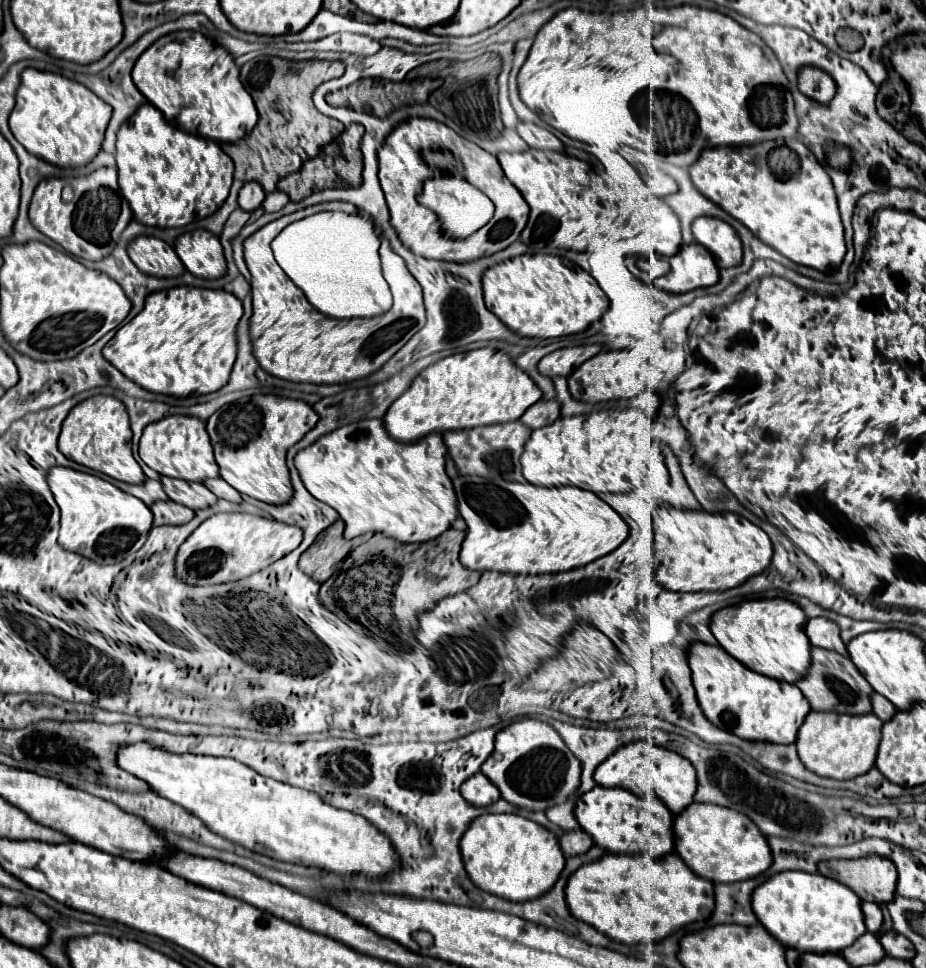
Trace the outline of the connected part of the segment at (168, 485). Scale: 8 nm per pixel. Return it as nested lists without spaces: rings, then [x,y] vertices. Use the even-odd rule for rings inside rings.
[[[161,477],[161,483],[171,501],[181,503],[193,511],[207,509],[217,503],[217,497],[203,483],[181,481],[181,479],[173,479],[173,477]]]

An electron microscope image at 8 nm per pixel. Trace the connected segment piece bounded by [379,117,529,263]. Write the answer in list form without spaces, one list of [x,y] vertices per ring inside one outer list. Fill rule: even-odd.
[[[409,117],[407,121],[401,121],[387,135],[385,143],[379,149],[379,181],[381,181],[381,189],[383,189],[387,205],[389,205],[393,229],[397,231],[401,243],[405,243],[405,247],[409,251],[413,251],[415,255],[421,255],[421,257],[455,261],[455,263],[473,261],[483,255],[491,255],[491,253],[497,253],[505,247],[509,247],[513,241],[519,239],[519,235],[527,223],[529,205],[525,203],[525,199],[521,197],[517,187],[505,177],[503,167],[499,165],[497,157],[483,151],[481,147],[477,147],[469,139],[457,135],[453,129],[449,129],[447,125],[443,125],[435,119]],[[425,147],[445,147],[445,149],[451,149],[453,153],[457,153],[463,159],[465,175],[469,175],[471,183],[481,193],[485,193],[489,199],[493,199],[495,213],[493,213],[491,221],[487,225],[483,225],[481,229],[477,229],[473,235],[465,237],[463,241],[459,241],[459,239],[453,241],[441,229],[441,221],[437,219],[437,215],[433,211],[429,211],[427,207],[423,207],[421,203],[417,203],[417,199],[415,199],[423,187],[423,181],[433,177],[433,171],[429,171],[421,163],[421,157],[417,153]]]

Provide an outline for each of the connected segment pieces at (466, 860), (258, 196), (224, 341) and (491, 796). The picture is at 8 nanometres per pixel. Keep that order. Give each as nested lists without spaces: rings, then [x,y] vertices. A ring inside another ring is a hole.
[[[485,813],[473,819],[459,841],[459,849],[469,879],[485,893],[507,901],[525,901],[543,895],[553,887],[565,865],[565,855],[557,837],[521,815]]]
[[[255,181],[245,183],[243,189],[239,191],[239,207],[245,211],[255,211],[257,207],[261,207],[263,201],[265,201],[265,189]]]
[[[173,287],[153,291],[145,299],[145,307],[129,323],[117,329],[115,337],[103,347],[103,357],[113,363],[125,377],[135,381],[147,391],[187,397],[203,395],[221,389],[229,381],[229,373],[237,353],[235,327],[243,315],[241,301],[223,289],[197,289],[197,287]]]
[[[475,773],[473,777],[469,777],[463,783],[461,785],[461,795],[471,805],[477,805],[477,807],[485,807],[485,805],[489,805],[489,803],[493,803],[501,797],[499,789],[483,773]]]

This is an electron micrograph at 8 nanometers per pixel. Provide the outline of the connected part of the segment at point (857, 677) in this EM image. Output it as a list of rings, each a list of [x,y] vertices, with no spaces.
[[[811,647],[811,665],[803,679],[797,681],[797,687],[811,703],[813,711],[835,711],[835,713],[849,713],[861,715],[871,711],[871,693],[873,687],[865,681],[865,677],[857,671],[849,657],[837,655],[835,651],[827,651],[821,647]]]

